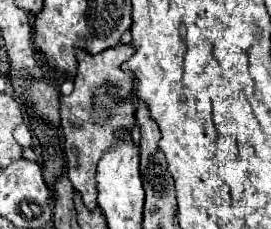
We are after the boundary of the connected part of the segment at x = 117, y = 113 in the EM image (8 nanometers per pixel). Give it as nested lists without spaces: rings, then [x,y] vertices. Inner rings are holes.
[[[119,44],[101,54],[87,54],[77,50],[79,72],[75,78],[75,88],[69,96],[61,98],[61,126],[65,134],[65,156],[67,156],[67,176],[75,190],[81,192],[83,202],[89,210],[97,206],[97,186],[95,186],[95,166],[103,154],[115,144],[115,132],[121,128],[131,130],[135,122],[135,110],[127,96],[135,96],[133,78],[129,72],[121,70],[121,64],[133,54],[129,44]]]

